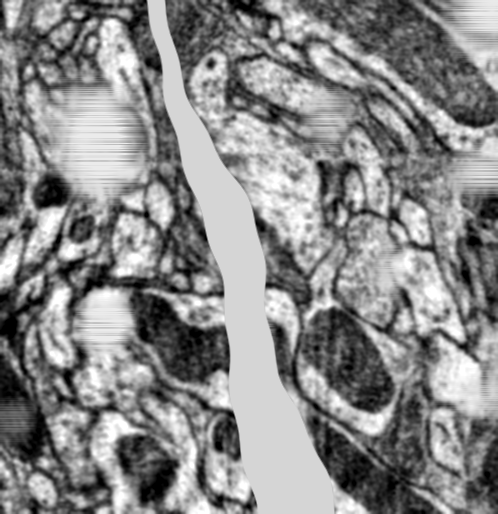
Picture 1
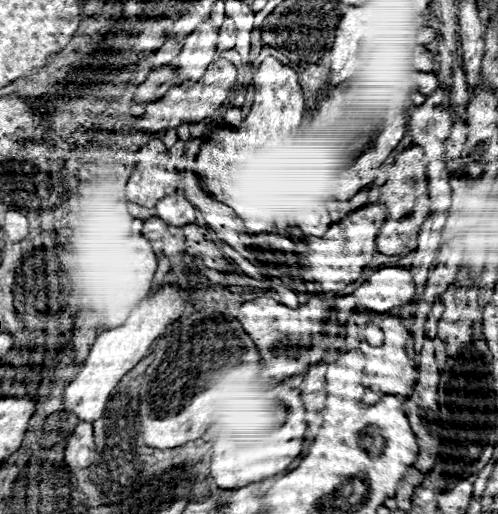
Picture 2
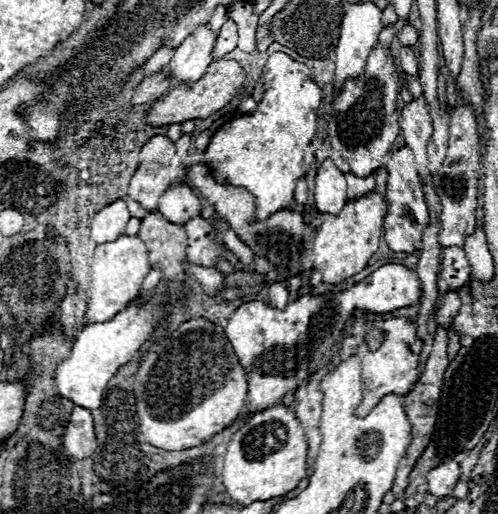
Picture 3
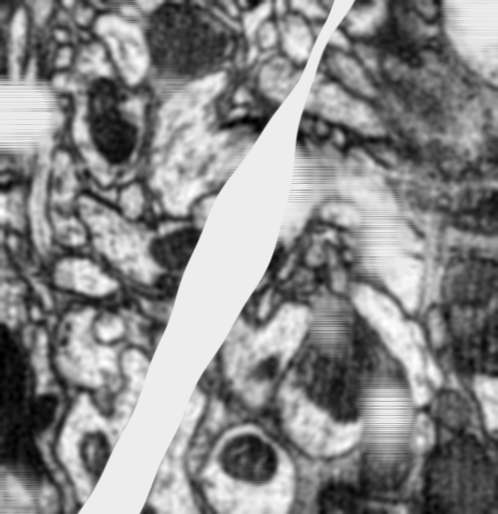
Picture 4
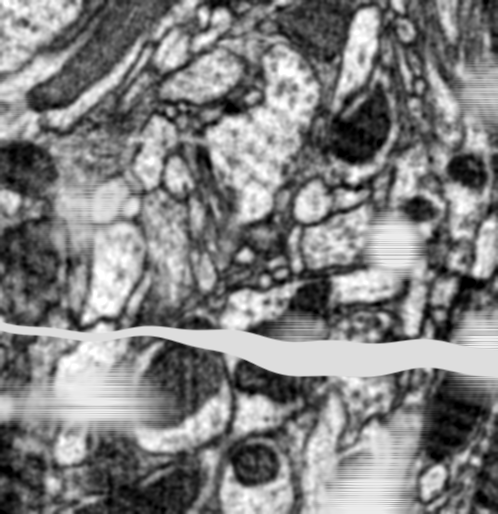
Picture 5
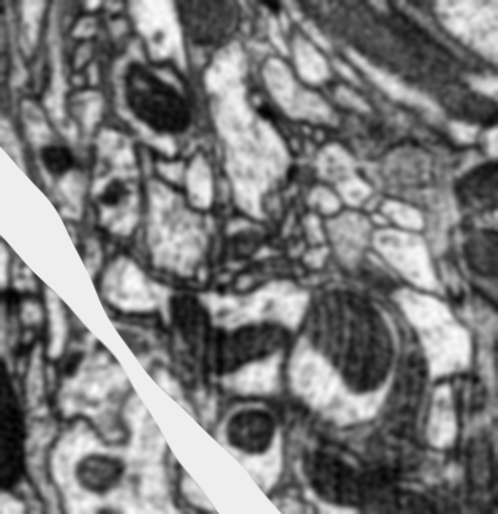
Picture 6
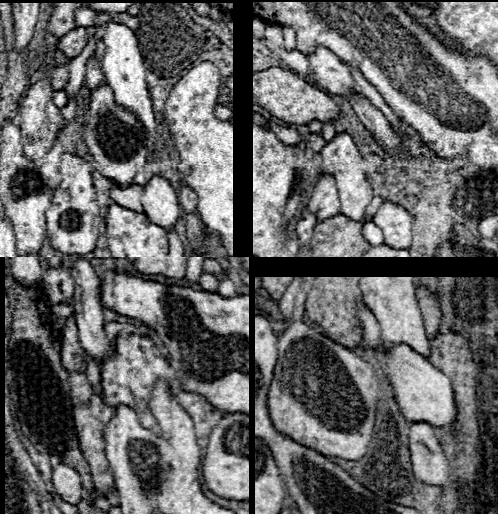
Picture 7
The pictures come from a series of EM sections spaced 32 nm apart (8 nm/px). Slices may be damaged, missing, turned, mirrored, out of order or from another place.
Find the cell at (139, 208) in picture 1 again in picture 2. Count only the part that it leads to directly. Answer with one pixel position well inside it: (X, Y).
(338, 210)

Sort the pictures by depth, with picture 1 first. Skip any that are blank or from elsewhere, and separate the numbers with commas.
1, 7, 5, 6, 3, 2, 4

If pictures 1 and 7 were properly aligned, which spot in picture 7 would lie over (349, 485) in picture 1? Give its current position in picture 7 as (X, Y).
(332, 512)

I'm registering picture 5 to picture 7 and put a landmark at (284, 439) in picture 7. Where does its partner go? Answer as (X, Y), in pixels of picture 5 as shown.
(216, 442)

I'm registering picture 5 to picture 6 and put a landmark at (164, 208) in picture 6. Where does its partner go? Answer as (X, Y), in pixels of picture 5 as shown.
(354, 224)

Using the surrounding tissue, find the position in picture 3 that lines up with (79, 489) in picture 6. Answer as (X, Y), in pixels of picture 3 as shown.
(379, 459)

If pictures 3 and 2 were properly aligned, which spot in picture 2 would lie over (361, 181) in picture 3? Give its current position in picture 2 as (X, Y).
(346, 203)

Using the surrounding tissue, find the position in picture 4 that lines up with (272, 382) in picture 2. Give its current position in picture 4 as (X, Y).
(259, 416)

